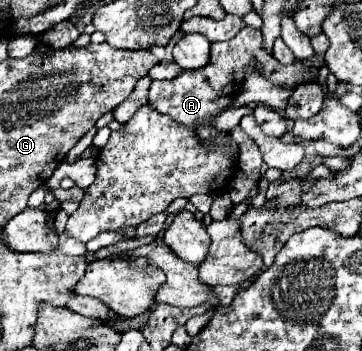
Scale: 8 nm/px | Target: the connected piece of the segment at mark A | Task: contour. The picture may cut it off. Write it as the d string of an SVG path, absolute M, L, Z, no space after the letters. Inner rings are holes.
M246 26L232 40L214 42L212 48L210 48L210 60L208 60L206 66L202 66L198 70L182 70L172 80L152 80L152 84L148 88L148 104L154 110L158 110L158 112L170 116L172 120L176 120L180 126L192 128L196 138L200 140L200 144L206 150L212 152L216 148L224 148L230 154L232 148L224 146L230 132L218 130L212 124L212 118L216 118L222 110L226 110L238 98L238 94L242 90L242 84L244 84L244 78L250 72L258 72L268 82L280 84L282 88L292 88L300 82L318 82L320 80L318 68L310 66L304 60L296 58L292 64L280 64L272 54L264 52L260 30L254 30L254 28ZM252 62L258 62L260 70Z

